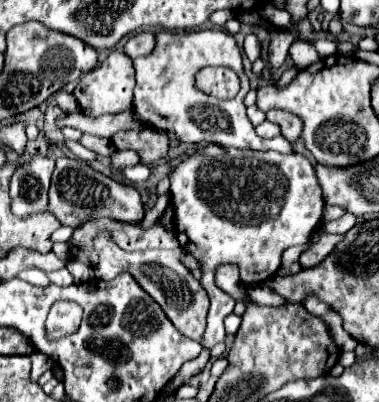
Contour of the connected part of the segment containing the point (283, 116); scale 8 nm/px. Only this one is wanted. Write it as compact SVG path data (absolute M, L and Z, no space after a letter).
M268 110L266 112L266 118L270 122L276 122L282 130L282 136L290 142L298 140L300 138L300 132L302 132L302 120L292 114L292 112L284 112L284 110Z

